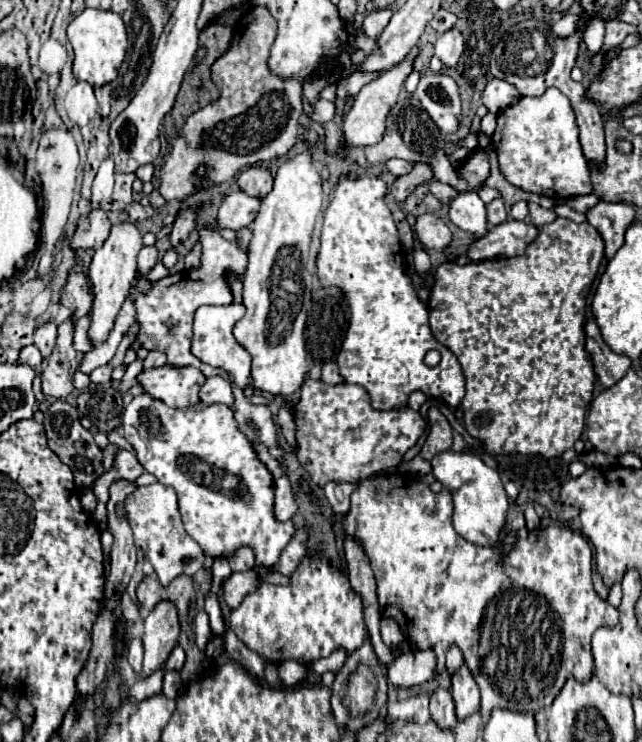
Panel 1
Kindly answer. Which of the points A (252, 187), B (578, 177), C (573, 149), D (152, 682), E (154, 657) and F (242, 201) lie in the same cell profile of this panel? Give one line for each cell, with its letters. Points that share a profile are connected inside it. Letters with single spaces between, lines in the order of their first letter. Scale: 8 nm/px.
A
B C
D
E
F

